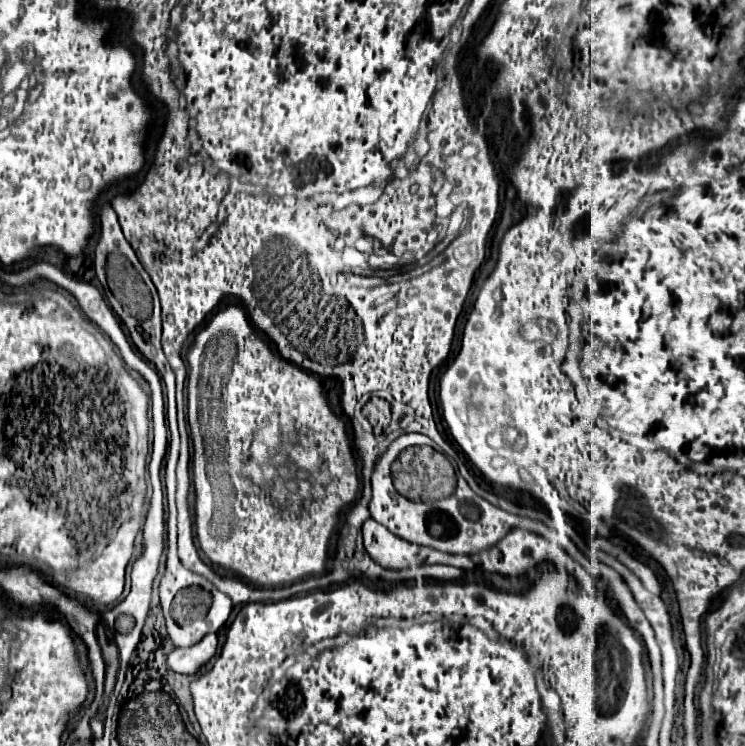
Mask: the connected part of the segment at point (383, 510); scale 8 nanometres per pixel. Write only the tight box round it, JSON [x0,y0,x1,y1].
[370,433,562,555]

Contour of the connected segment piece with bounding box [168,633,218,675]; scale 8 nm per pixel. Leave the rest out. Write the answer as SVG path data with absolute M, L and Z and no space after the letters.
M210 633L194 647L174 649L168 655L168 667L176 673L182 673L182 675L194 675L214 657L216 645L218 645L218 639L216 639L216 635Z

